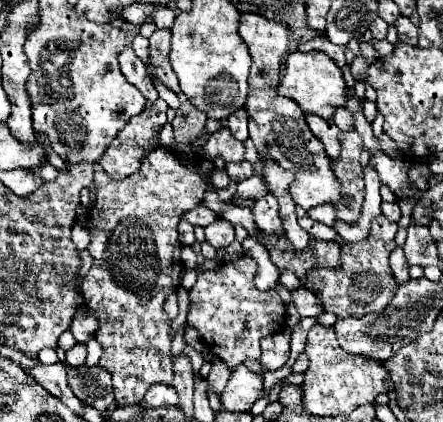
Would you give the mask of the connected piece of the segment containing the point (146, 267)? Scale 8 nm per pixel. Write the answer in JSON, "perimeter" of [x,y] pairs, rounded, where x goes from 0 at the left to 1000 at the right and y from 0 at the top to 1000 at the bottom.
{"perimeter":[[[370,348],[334,363],[316,400],[293,419],[262,429],[239,415],[239,405],[212,391],[212,434],[221,448],[221,467],[212,491],[203,495],[199,543],[208,557],[203,604],[212,609],[212,628],[190,656],[190,713],[199,732],[221,751],[226,780],[217,803],[226,808],[235,841],[226,865],[248,879],[253,917],[266,960],[307,960],[330,936],[330,922],[352,908],[388,912],[388,832],[384,832],[384,770],[388,761],[375,751],[366,723],[384,694],[393,694],[406,675],[411,618],[406,618],[406,571],[402,571],[402,524],[411,505],[438,495],[456,481],[465,434],[447,410],[429,405],[393,363]]]}

